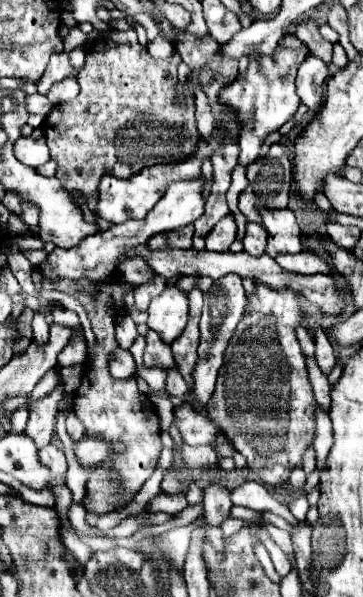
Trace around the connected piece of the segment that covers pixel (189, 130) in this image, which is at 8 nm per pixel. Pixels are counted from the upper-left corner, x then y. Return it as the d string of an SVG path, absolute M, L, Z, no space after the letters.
M106 30L100 32L96 42L90 44L86 52L86 64L78 74L80 94L74 98L74 126L44 126L44 136L48 140L50 152L58 162L56 178L64 182L64 188L74 192L80 190L90 210L96 214L96 182L104 170L112 170L118 178L130 178L138 168L162 164L162 162L180 162L192 154L200 142L200 132L194 118L194 104L178 104L178 116L170 116L176 106L172 100L176 98L176 68L182 62L180 54L172 54L168 60L156 60L148 54L146 46L142 46L132 30L118 32Z

